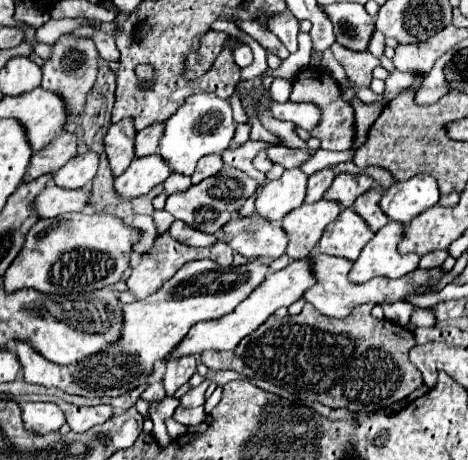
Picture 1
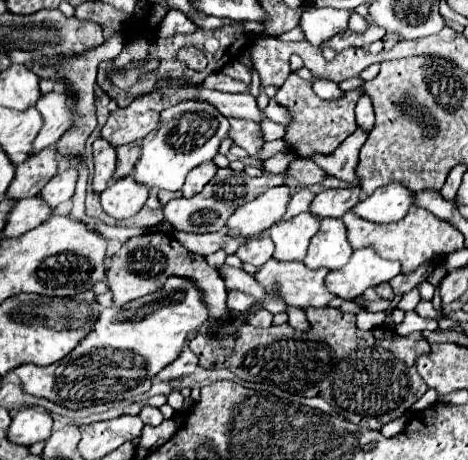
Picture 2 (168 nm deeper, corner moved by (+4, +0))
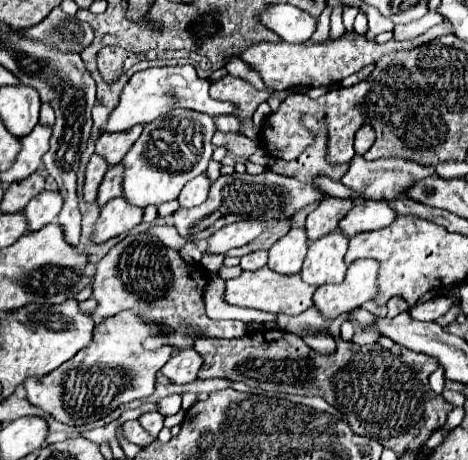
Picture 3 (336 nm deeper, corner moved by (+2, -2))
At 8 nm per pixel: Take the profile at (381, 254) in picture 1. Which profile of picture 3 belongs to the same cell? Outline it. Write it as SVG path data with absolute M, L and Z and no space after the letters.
M356 260L348 268L342 284L324 284L314 292L314 306L324 318L334 320L376 296L376 276L376 260Z

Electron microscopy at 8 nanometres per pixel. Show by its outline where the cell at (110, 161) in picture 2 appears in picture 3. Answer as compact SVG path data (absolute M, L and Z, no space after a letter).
M92 156L90 158L90 162L88 162L88 166L86 166L86 180L84 180L84 194L82 194L82 200L84 202L94 202L96 200L96 192L98 192L98 186L100 186L100 182L102 182L102 176L106 174L106 170L108 170L108 164L106 164L106 160L104 158L100 158L100 156Z

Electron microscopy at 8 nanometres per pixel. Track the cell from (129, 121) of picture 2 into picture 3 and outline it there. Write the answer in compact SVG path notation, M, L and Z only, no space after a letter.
M134 126L126 132L118 132L118 134L104 134L98 138L96 142L96 154L102 156L108 166L116 166L122 162L122 156L132 148L132 144L136 142L138 134L142 132L144 126Z

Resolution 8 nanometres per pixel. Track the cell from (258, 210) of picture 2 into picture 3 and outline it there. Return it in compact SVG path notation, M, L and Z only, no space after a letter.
M244 220L238 224L230 224L206 240L206 252L224 256L230 248L238 248L252 242L264 230L266 230L266 222L258 222L258 220Z

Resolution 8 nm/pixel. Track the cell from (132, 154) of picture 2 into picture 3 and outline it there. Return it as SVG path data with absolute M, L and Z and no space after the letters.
M118 164L118 166L108 168L108 172L104 174L104 180L102 180L100 188L98 188L98 198L96 198L100 208L104 204L108 204L110 200L122 196L122 172L124 172L122 164Z

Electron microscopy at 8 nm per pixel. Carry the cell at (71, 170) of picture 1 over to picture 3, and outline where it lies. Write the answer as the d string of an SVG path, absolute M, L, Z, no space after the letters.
M40 192L22 210L28 230L40 230L42 226L56 222L62 208L62 196L58 192Z

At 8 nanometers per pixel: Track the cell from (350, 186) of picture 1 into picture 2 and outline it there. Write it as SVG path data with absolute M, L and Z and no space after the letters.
M360 186L322 190L312 200L310 212L318 218L342 218L352 206L360 202L360 192Z

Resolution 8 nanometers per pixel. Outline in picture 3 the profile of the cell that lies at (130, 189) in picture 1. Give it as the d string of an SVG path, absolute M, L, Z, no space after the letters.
M120 196L120 198L110 200L102 208L102 212L100 212L100 216L98 216L96 224L94 224L94 230L92 230L90 238L92 238L94 244L104 244L104 242L108 242L114 236L120 236L122 232L132 230L140 222L142 222L142 208L130 206Z

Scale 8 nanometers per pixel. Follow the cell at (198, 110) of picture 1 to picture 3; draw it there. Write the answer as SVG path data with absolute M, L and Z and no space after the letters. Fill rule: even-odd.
M178 108L146 124L140 138L134 142L134 146L122 160L124 166L122 196L128 200L128 204L146 208L150 204L158 206L176 200L184 184L206 170L214 150L210 144L214 132L216 132L214 120L208 114L200 114L186 108ZM174 120L176 128L172 128Z

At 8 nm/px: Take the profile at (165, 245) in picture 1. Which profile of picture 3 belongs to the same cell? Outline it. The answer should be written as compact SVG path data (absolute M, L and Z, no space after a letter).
M150 232L126 236L96 264L92 296L98 306L94 310L94 316L106 320L122 310L132 310L144 322L156 322L168 328L180 328L180 322L186 320L192 330L202 330L204 334L216 338L244 336L244 322L214 322L206 316L202 290L208 284L208 272L204 276L190 276L190 270L194 268L198 266L188 266L176 250L164 246Z

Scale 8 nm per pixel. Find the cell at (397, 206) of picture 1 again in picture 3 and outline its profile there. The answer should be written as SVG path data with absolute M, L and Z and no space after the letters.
M366 200L356 202L354 208L340 220L340 232L348 238L360 232L372 232L386 228L394 222L396 214L384 200Z

